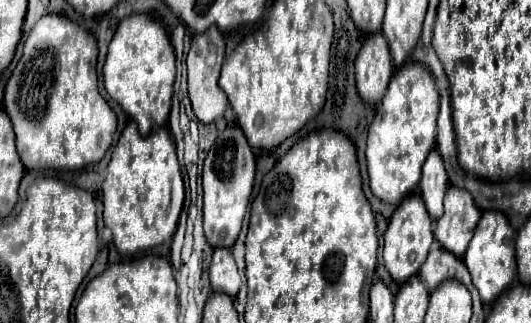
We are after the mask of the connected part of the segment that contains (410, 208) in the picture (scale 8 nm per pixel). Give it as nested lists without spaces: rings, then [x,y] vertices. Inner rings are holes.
[[[411,194],[393,212],[393,216],[389,220],[389,226],[387,226],[387,232],[385,232],[385,244],[383,244],[383,260],[385,260],[385,266],[387,266],[391,278],[397,284],[403,284],[413,274],[419,272],[421,264],[425,262],[425,256],[429,252],[431,242],[433,242],[431,216],[429,216],[429,212],[427,212],[421,196],[419,194]]]

